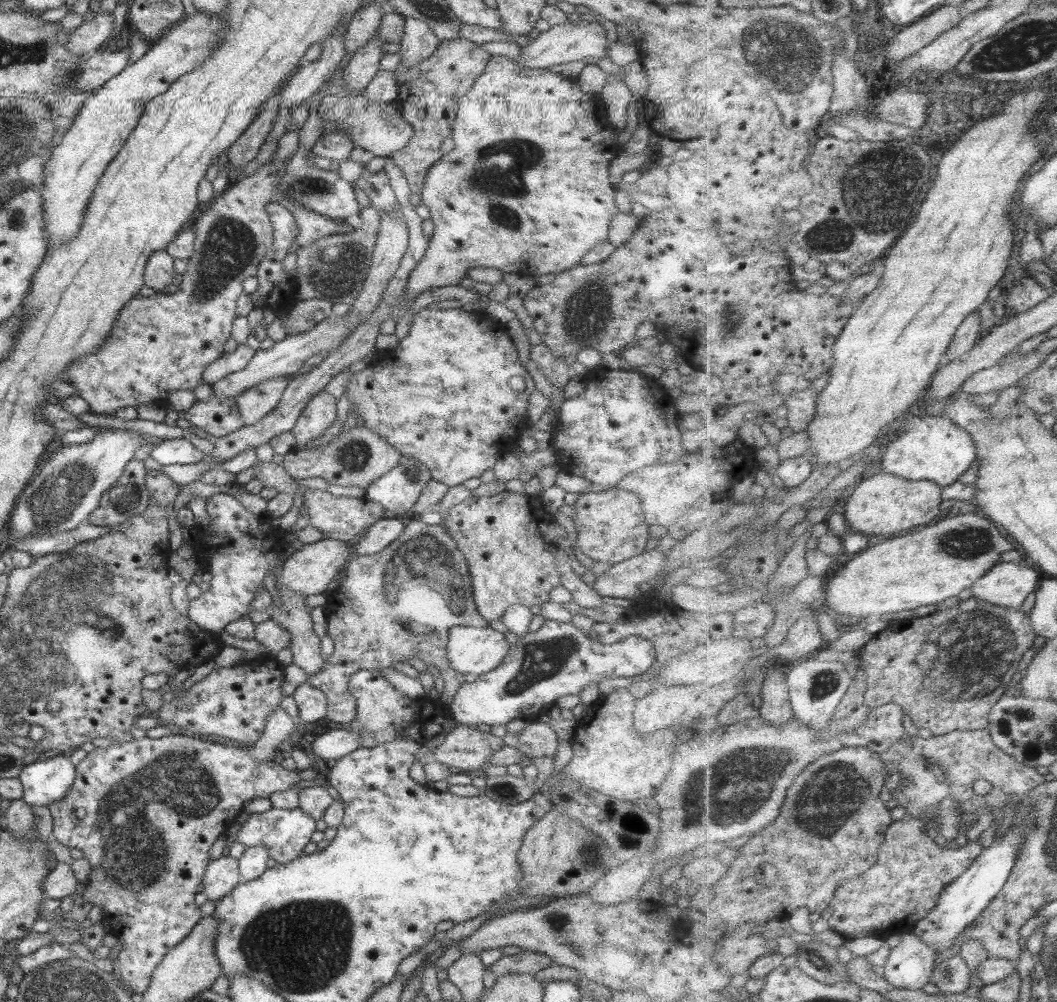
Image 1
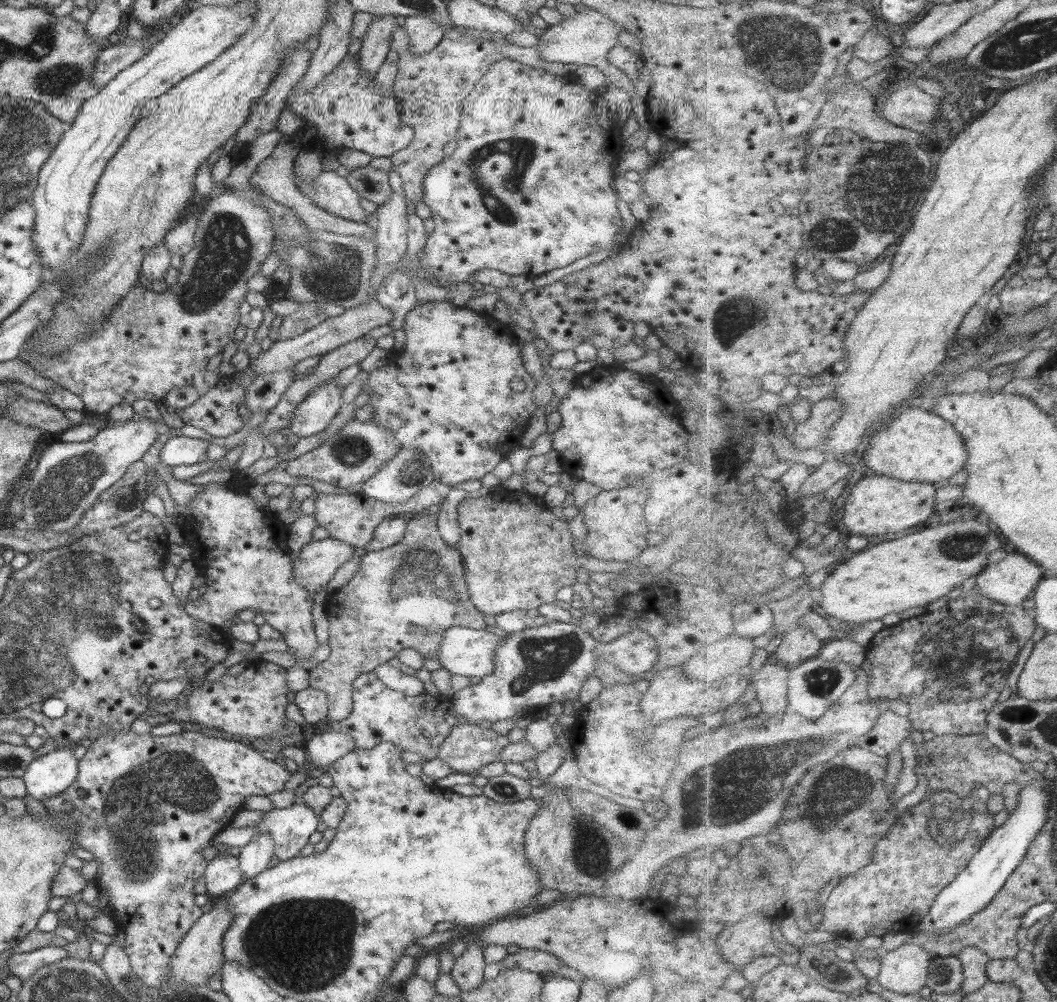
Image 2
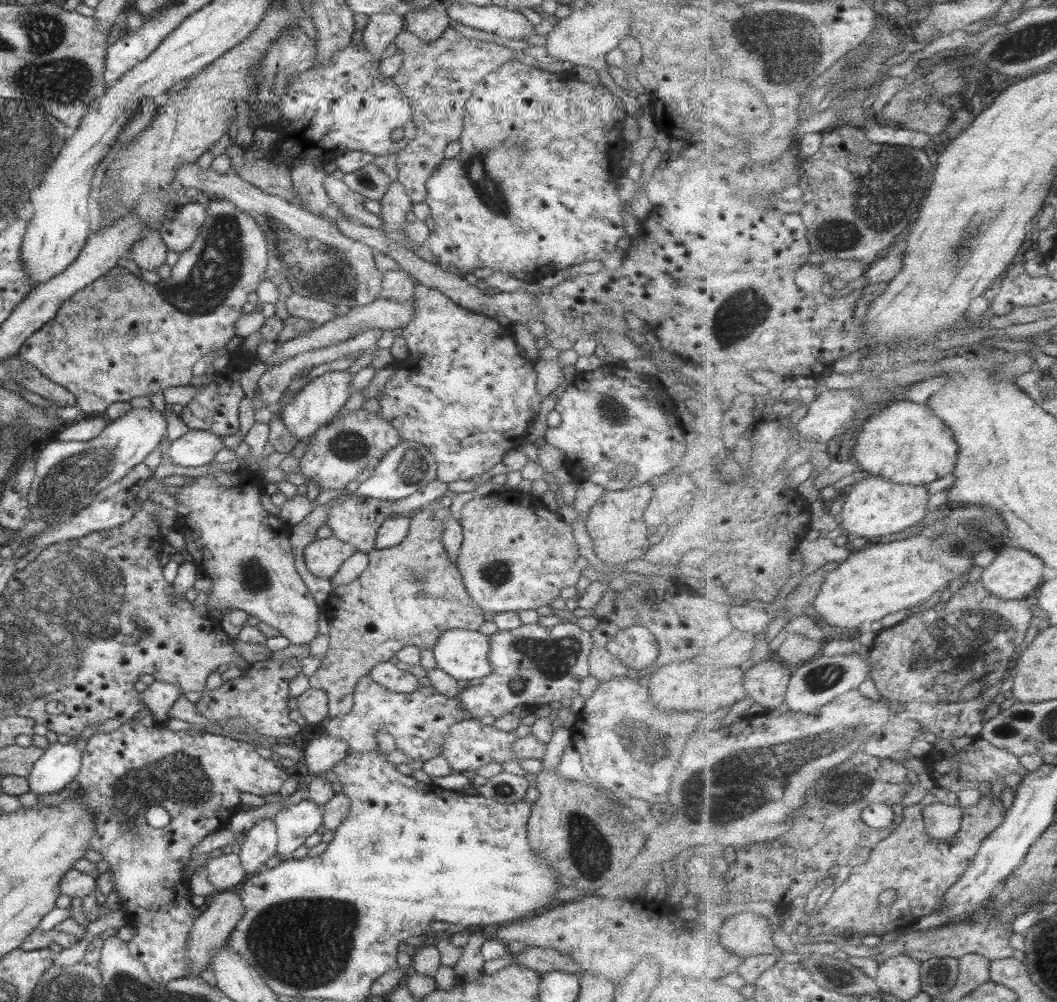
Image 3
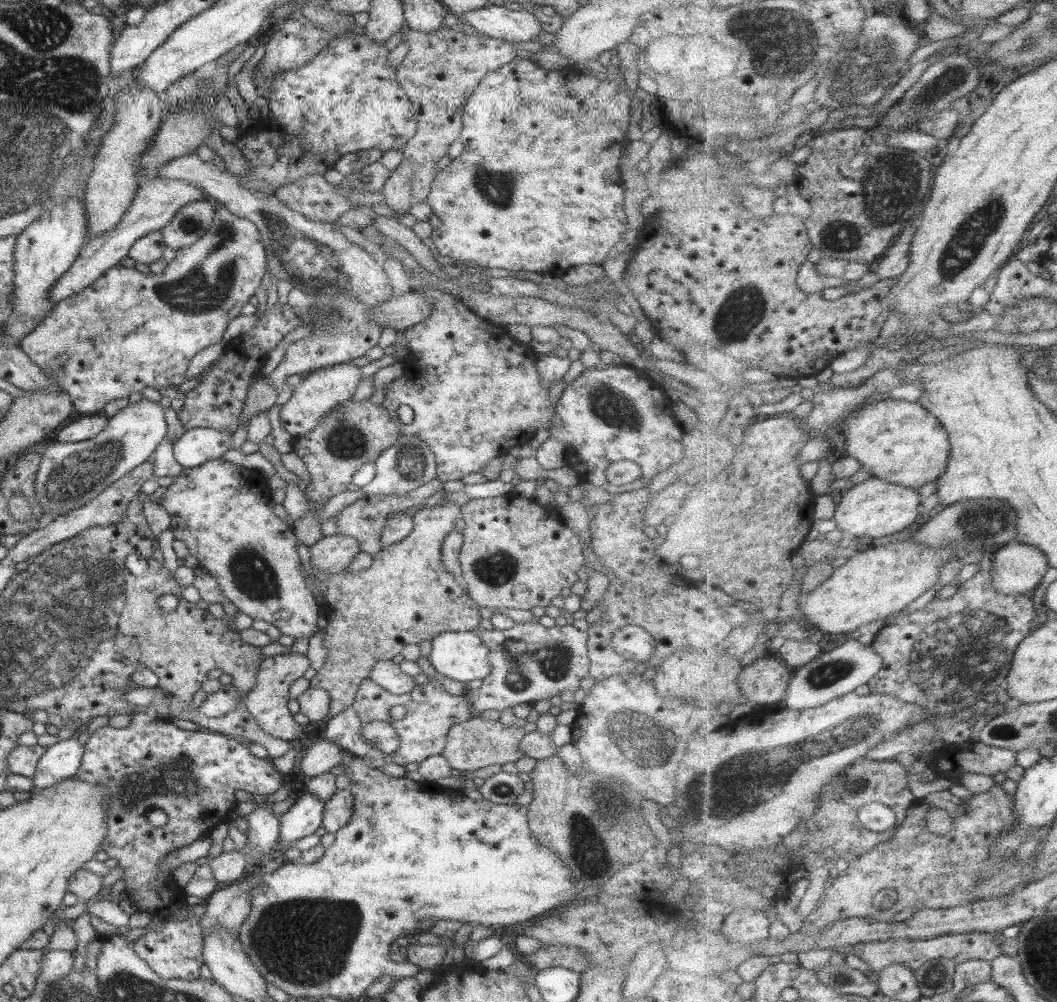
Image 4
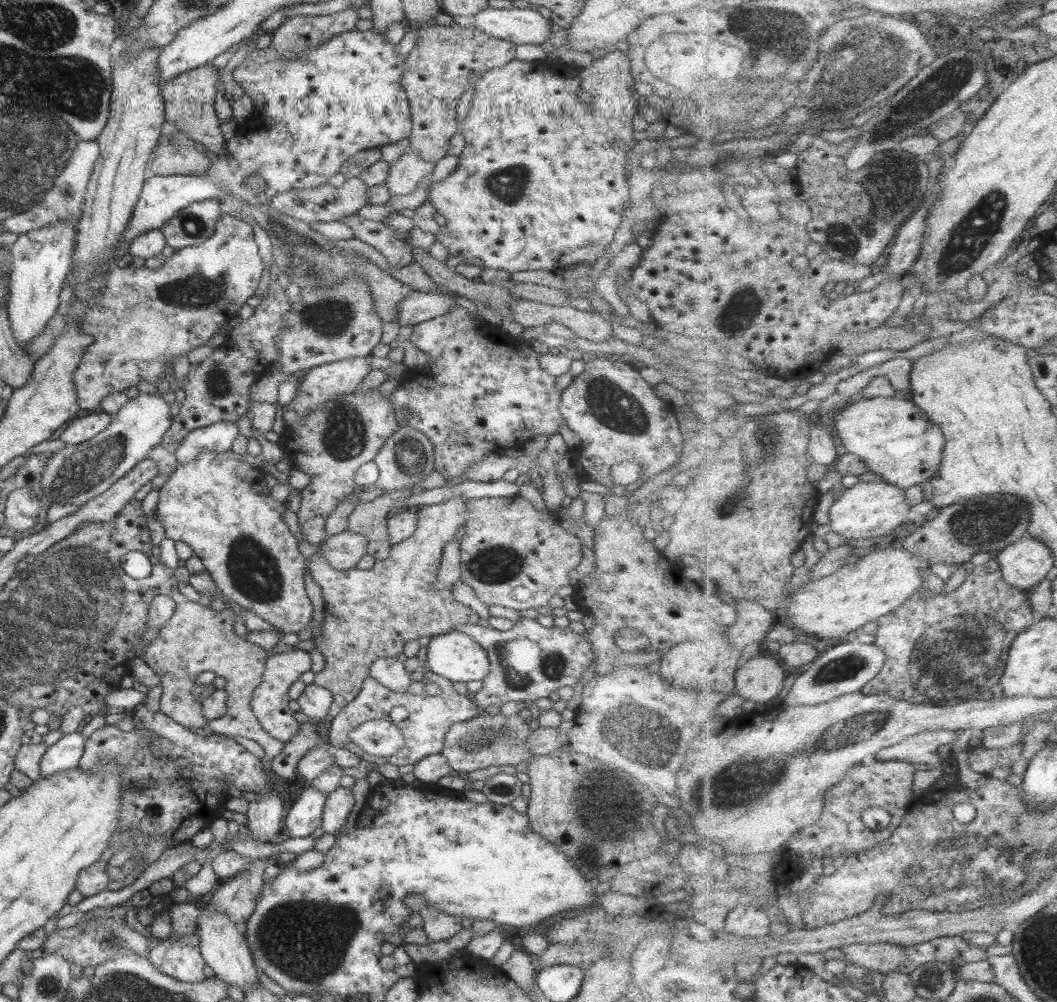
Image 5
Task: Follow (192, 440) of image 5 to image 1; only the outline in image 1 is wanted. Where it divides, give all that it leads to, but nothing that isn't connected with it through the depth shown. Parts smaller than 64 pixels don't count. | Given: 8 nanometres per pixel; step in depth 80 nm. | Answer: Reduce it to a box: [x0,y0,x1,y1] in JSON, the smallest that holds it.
[150,438,204,466]

